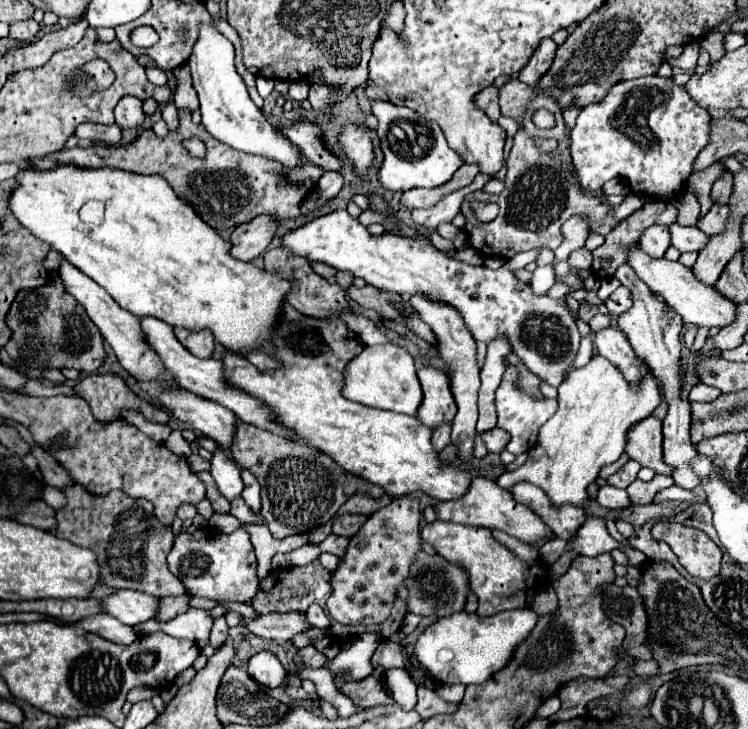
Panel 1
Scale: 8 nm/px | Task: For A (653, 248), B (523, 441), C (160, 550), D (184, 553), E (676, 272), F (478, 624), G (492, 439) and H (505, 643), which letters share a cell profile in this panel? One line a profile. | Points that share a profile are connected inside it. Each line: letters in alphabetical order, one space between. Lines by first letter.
A
B
C
D
E
F H
G

